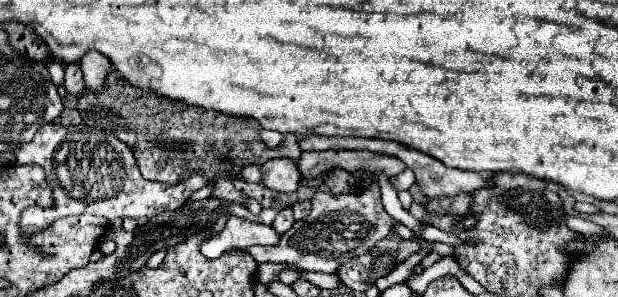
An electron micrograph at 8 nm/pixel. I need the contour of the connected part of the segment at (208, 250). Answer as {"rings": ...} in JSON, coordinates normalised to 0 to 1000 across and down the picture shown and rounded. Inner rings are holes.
{"rings":[[[372,727],[366,747],[366,768],[356,795],[346,795],[327,822],[327,855],[337,869],[353,869],[359,848],[372,835],[401,835],[411,822],[447,822],[453,808],[453,788],[443,781],[434,754],[405,747],[398,734]]]}

